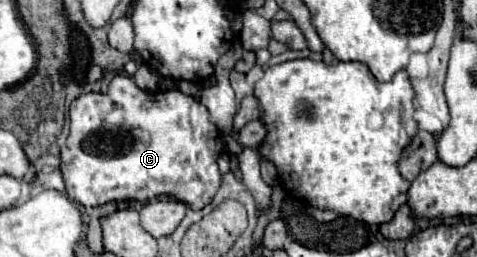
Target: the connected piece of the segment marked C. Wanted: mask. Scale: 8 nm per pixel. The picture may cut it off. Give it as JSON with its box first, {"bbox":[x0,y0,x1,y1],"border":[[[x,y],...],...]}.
{"bbox":[62,76,224,210],"border":[[[116,76],[106,94],[90,92],[70,104],[70,136],[62,148],[62,176],[68,198],[86,208],[94,208],[112,200],[150,200],[172,194],[176,200],[190,204],[192,210],[200,210],[220,186],[220,170],[216,164],[216,158],[224,149],[220,136],[198,98],[178,90],[144,92],[130,76]]]}

